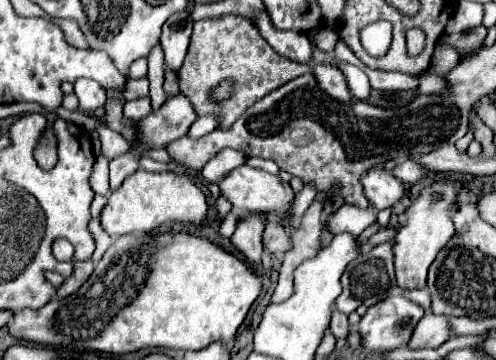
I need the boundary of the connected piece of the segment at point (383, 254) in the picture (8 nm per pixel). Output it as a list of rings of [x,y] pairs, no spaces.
[[[384,242],[374,246],[372,250],[360,254],[356,260],[352,260],[348,264],[348,268],[342,274],[342,294],[336,300],[336,310],[350,314],[354,312],[358,306],[372,306],[380,300],[384,300],[386,296],[390,296],[390,286],[396,286],[396,278],[394,278],[394,256],[392,256],[392,242]]]

